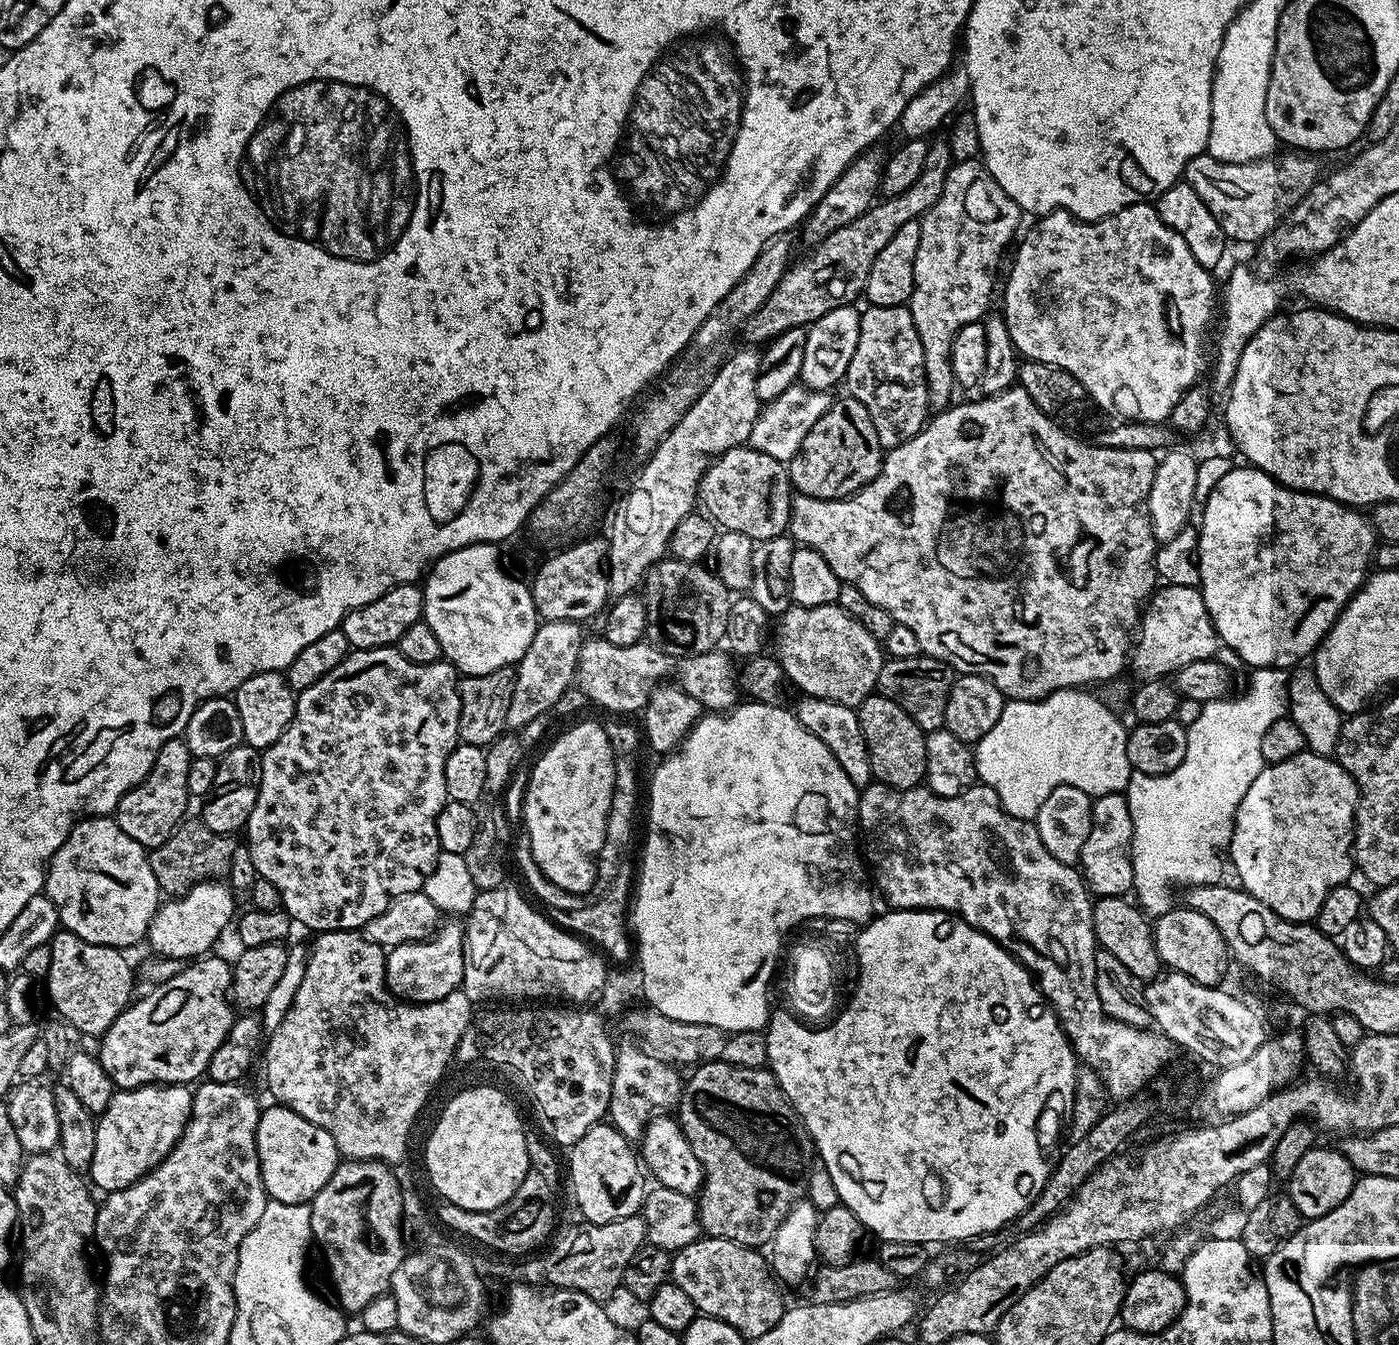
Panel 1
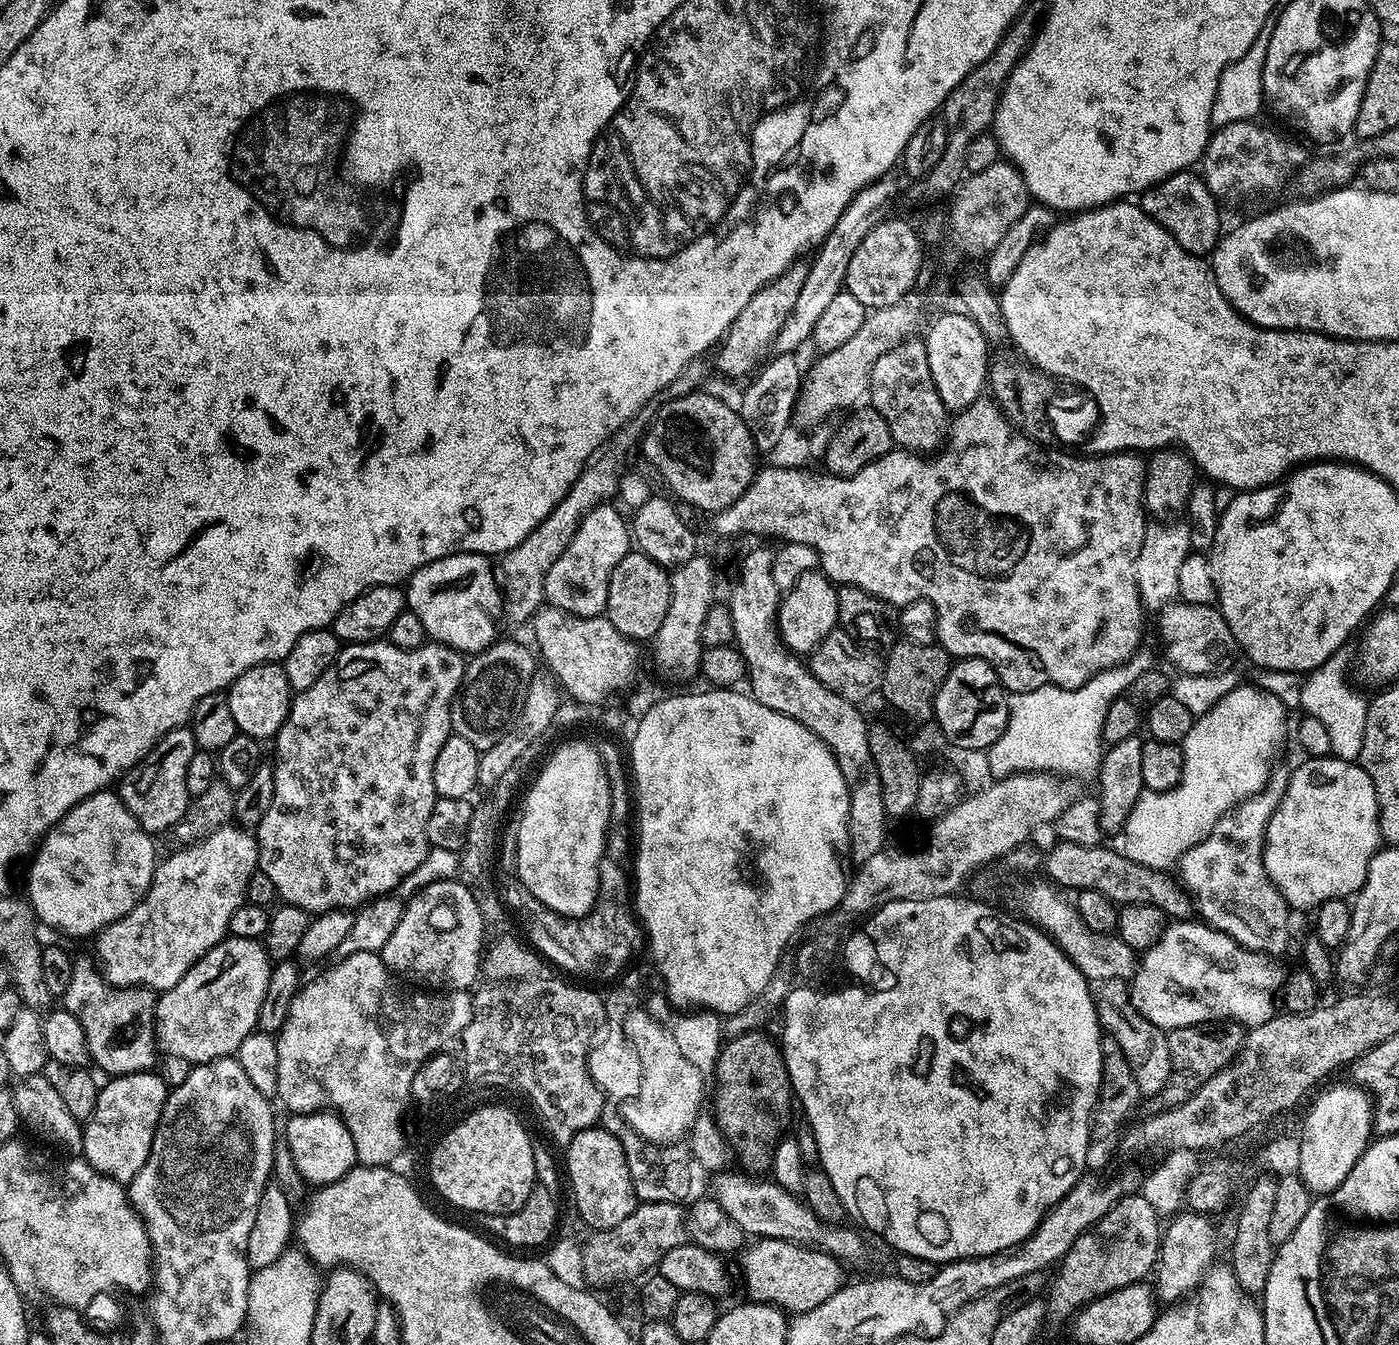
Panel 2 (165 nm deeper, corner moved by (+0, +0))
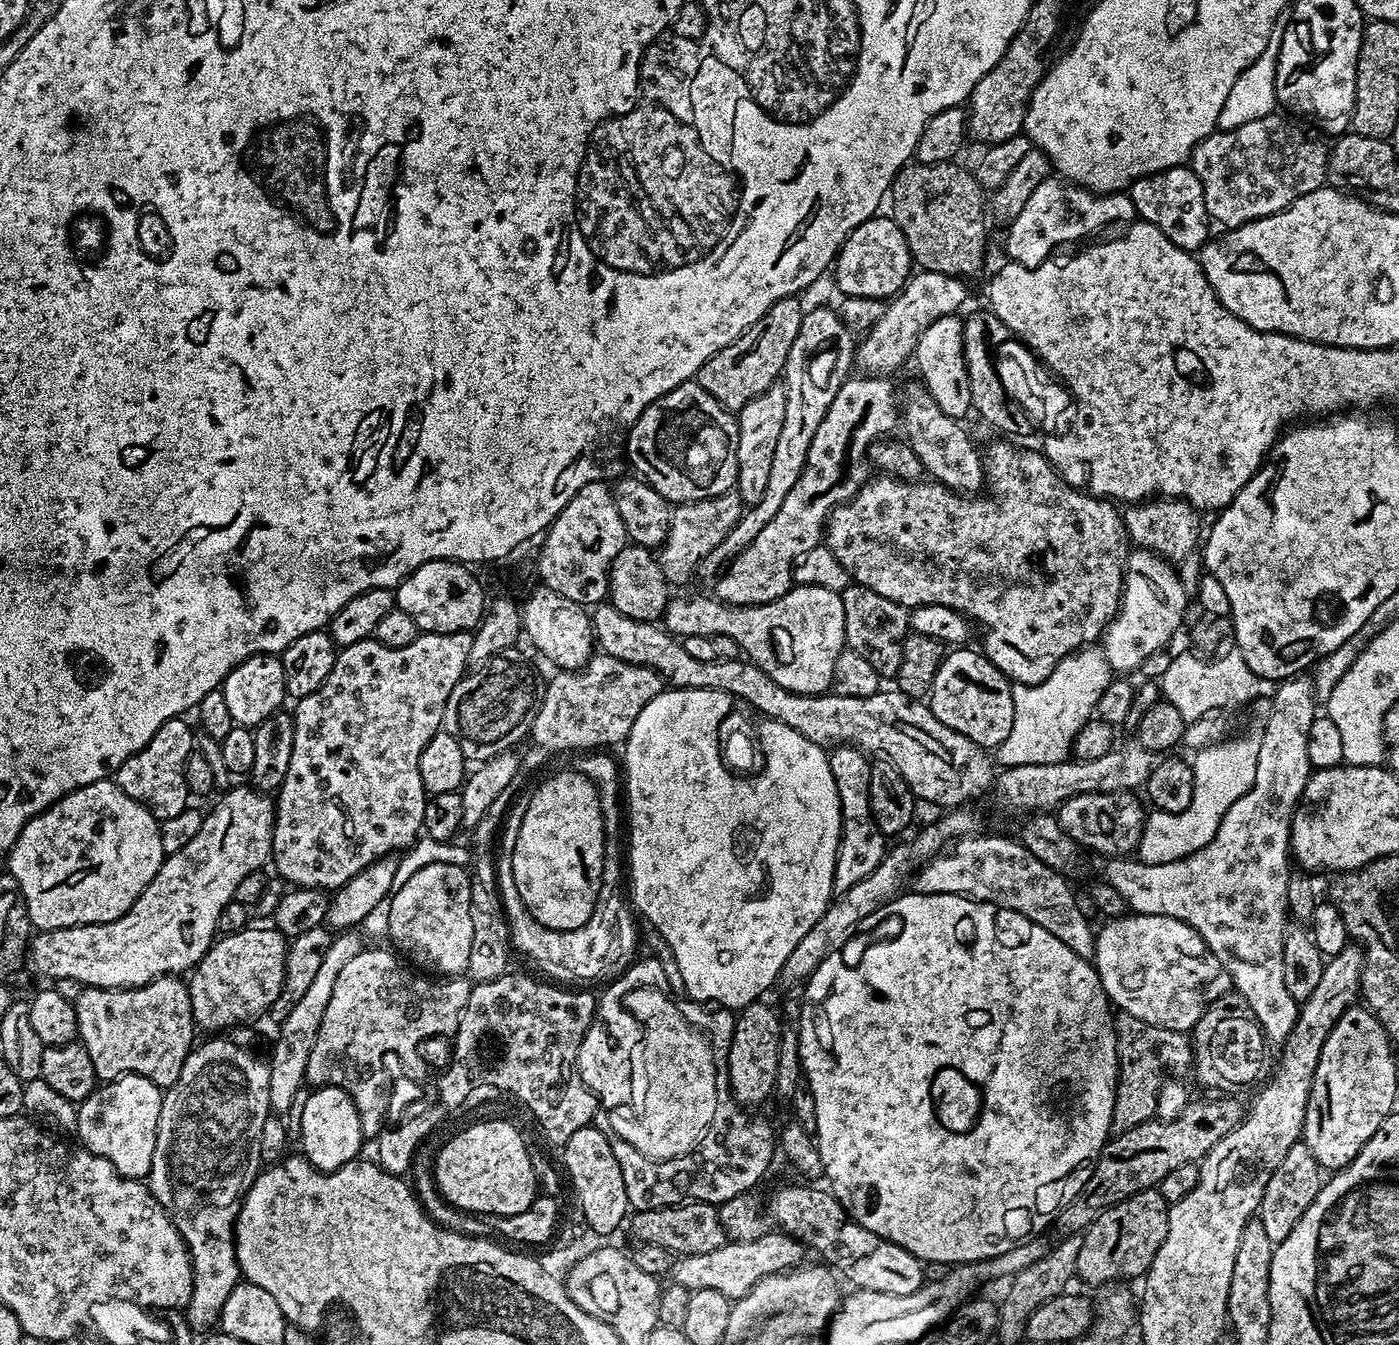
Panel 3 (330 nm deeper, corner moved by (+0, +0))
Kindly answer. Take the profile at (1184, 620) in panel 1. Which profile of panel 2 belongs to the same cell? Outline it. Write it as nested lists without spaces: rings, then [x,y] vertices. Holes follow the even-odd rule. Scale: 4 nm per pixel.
[[[1173,602],[1159,609],[1160,640],[1164,643],[1164,656],[1177,668],[1177,673],[1192,676],[1208,673],[1227,672],[1238,657],[1238,645],[1230,626],[1226,626],[1226,618],[1220,613],[1219,607],[1212,604],[1185,604]]]

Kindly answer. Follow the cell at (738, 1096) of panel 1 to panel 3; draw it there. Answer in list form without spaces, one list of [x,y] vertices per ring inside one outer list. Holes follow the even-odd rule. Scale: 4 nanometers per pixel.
[[[765,1002],[748,1004],[739,1009],[735,1017],[733,1040],[728,1056],[729,1086],[733,1098],[741,1106],[760,1104],[773,1095],[778,1078],[778,1054],[780,1053],[780,1016]]]

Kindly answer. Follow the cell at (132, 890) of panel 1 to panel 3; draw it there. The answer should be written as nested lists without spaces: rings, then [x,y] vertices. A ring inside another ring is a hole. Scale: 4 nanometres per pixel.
[[[109,778],[74,790],[68,796],[62,797],[58,803],[53,804],[45,812],[39,812],[34,819],[26,822],[26,826],[18,834],[11,852],[8,853],[6,867],[22,890],[33,929],[47,930],[49,928],[73,928],[79,924],[105,924],[122,918],[122,914],[126,914],[126,910],[130,910],[130,906],[134,906],[134,902],[140,897],[142,890],[146,890],[146,886],[150,886],[154,874],[158,874],[158,870],[164,865],[164,858],[160,824],[150,814],[150,810],[146,810],[138,802],[134,802],[134,798],[130,798],[130,794],[126,794],[116,785],[115,779]]]

